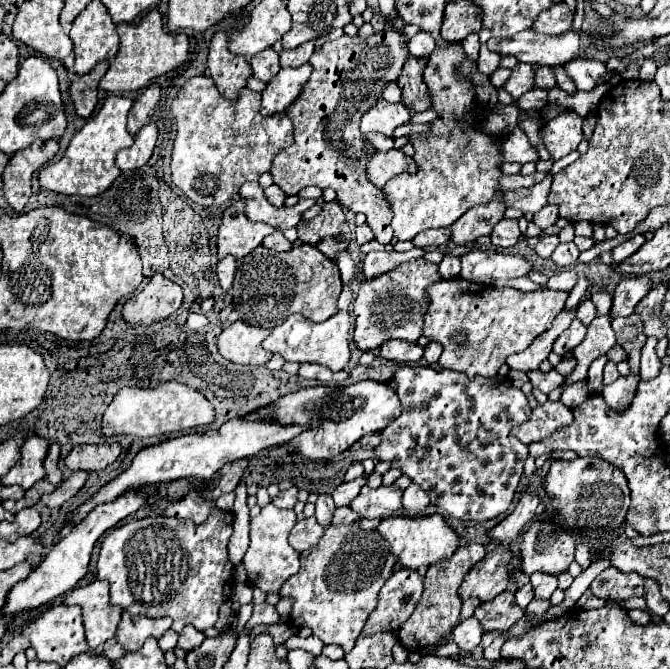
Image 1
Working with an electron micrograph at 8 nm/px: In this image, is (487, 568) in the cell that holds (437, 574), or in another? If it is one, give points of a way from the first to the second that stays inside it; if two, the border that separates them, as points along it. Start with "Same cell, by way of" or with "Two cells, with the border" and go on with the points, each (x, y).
Two cells, with the border (463, 600), (459, 594), (461, 584), (468, 576), (468, 573), (471, 572), (472, 567), (475, 567), (476, 563), (484, 559), (488, 547)

